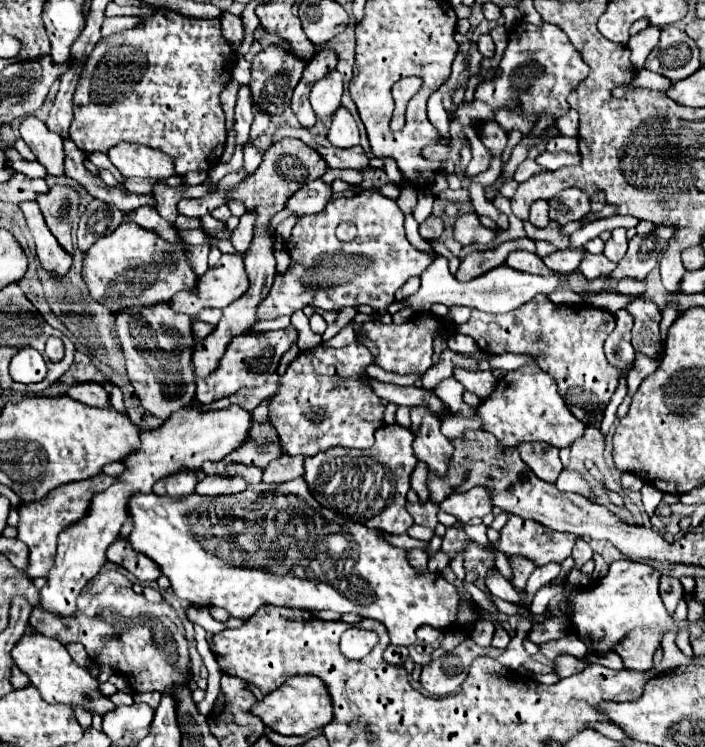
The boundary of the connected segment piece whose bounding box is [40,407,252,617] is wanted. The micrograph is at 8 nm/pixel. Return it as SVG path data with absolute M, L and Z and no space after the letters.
M226 407L212 411L180 409L172 413L172 417L166 419L160 429L142 431L142 449L130 455L130 459L126 457L122 461L126 465L126 471L118 477L118 481L92 499L90 513L82 521L60 533L56 563L46 575L46 585L42 587L42 611L50 611L58 617L74 615L76 597L106 563L106 549L116 541L120 527L128 517L128 499L132 493L150 493L156 479L172 475L180 469L194 471L204 461L222 461L228 453L242 447L250 431L250 423L252 415L250 411L242 411L242 407Z

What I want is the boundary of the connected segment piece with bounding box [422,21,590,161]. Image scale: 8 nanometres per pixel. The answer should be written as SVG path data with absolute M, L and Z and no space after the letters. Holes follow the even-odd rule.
M522 21L516 29L510 31L510 39L504 49L504 57L498 65L496 79L476 87L474 103L470 105L462 103L458 107L456 119L450 123L452 143L448 147L428 145L424 147L422 157L426 161L446 161L446 159L458 161L460 159L458 153L462 149L462 143L466 141L464 127L472 125L472 119L480 119L480 121L494 119L494 109L498 107L522 109L526 111L526 115L536 113L540 117L564 115L568 111L566 97L570 95L570 91L574 91L574 87L578 87L582 79L586 79L588 69L590 67L584 63L582 55L576 51L570 39L566 39L566 33L560 27L554 27L546 21L542 25L532 25L528 21ZM564 105L566 109L562 109Z

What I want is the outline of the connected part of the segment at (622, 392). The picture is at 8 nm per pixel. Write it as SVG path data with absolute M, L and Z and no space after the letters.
M626 377L620 381L620 387L618 387L618 393L614 393L614 397L610 399L606 411L604 411L604 421L602 421L602 433L604 436L607 435L614 419L616 419L616 409L618 405L622 403L622 399L626 397Z

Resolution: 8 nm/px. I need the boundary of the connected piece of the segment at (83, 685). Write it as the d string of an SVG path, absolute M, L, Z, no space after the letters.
M40 633L34 635L24 635L14 651L12 657L16 661L16 665L30 677L30 683L40 691L42 699L46 703L64 703L64 705L80 705L86 711L90 711L92 715L106 715L110 711L114 711L114 703L100 693L98 685L100 681L96 677L90 675L88 669L76 665L72 661L72 657L68 655L66 647L62 643L58 643L56 639L44 637Z

